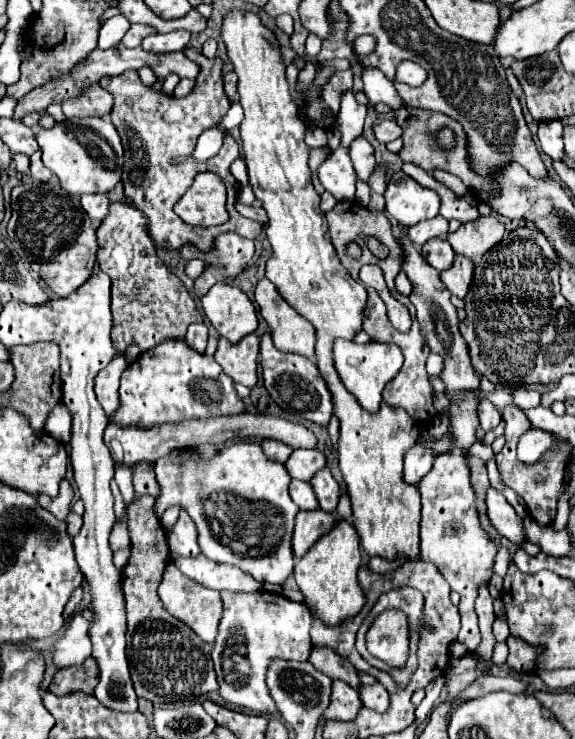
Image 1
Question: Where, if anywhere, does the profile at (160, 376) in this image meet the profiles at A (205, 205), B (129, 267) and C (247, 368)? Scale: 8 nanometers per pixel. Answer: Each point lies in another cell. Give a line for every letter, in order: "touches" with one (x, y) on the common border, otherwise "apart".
A: apart
B: touches (161, 343)
C: touches (223, 370)

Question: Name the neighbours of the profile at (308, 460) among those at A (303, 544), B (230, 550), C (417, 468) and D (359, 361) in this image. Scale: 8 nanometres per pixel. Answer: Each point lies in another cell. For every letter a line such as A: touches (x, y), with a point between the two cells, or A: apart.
A: apart
B: touches (287, 471)
C: apart
D: apart

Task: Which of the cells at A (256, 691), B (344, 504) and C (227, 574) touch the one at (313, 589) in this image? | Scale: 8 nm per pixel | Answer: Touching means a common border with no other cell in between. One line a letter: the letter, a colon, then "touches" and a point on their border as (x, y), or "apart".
A: touches (309, 608)
B: touches (343, 518)
C: apart

